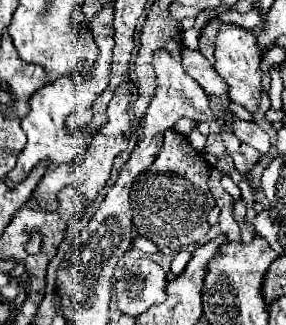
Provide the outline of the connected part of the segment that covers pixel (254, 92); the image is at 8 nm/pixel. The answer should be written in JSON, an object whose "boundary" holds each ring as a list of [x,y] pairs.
{"boundary":[[[220,23],[218,25],[218,35],[214,41],[214,67],[218,75],[228,83],[230,91],[228,97],[230,101],[246,107],[250,113],[254,113],[260,105],[260,91],[262,91],[262,47],[258,45],[258,35],[254,31],[248,31],[236,23]]]}

